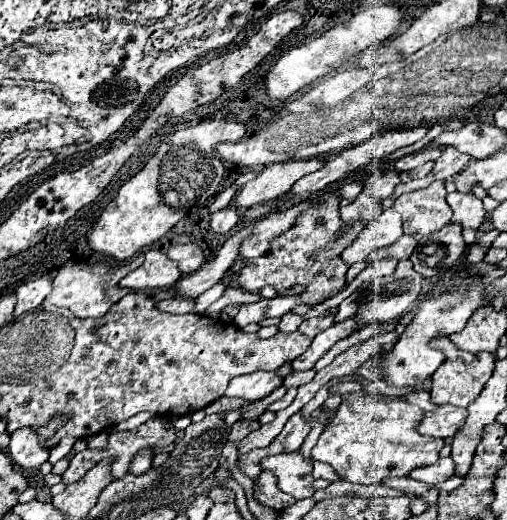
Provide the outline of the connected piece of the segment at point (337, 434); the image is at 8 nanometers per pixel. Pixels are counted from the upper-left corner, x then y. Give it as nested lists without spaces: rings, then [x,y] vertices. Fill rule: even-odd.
[[[342,382],[334,388],[330,388],[332,394],[342,394],[344,400],[334,416],[334,422],[330,426],[324,428],[324,432],[320,434],[318,444],[312,448],[312,460],[318,462],[326,462],[330,464],[336,474],[342,480],[354,482],[354,484],[380,484],[386,478],[394,478],[394,476],[408,476],[410,470],[414,470],[416,466],[426,466],[426,464],[434,464],[438,460],[438,454],[444,446],[444,440],[440,438],[426,438],[422,434],[416,432],[418,426],[418,418],[422,418],[422,410],[410,402],[382,402],[376,400],[374,396],[370,396],[360,382]]]

